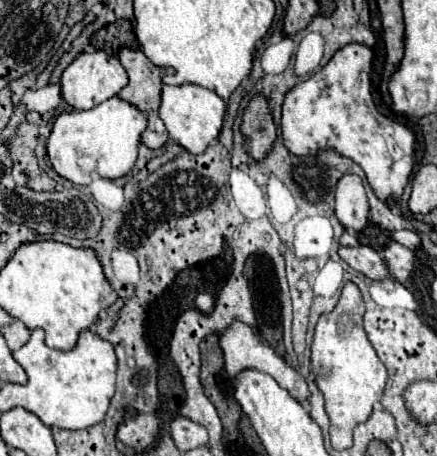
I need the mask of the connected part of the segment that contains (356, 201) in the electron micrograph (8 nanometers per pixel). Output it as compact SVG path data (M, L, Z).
M343 175L335 189L335 215L345 229L363 231L369 221L369 201L357 175Z

